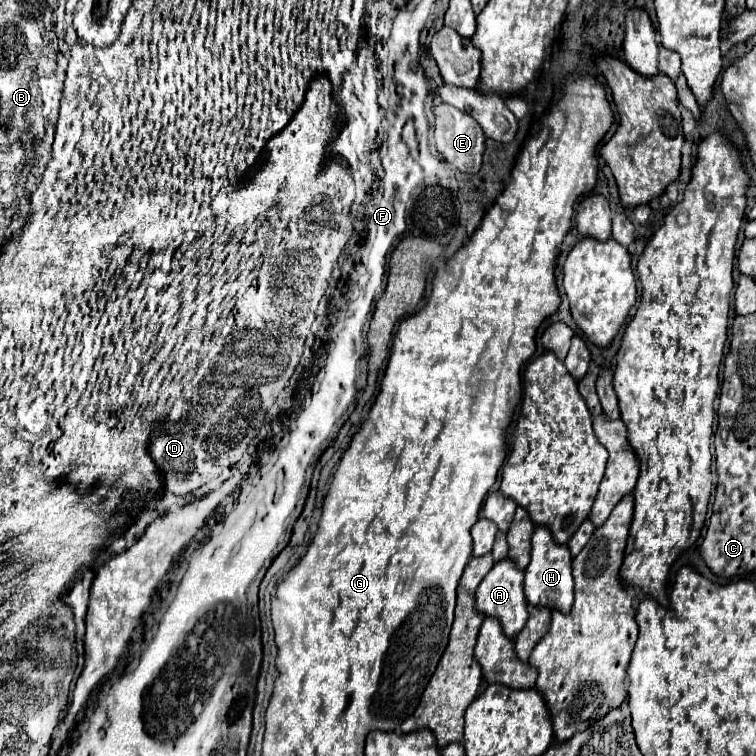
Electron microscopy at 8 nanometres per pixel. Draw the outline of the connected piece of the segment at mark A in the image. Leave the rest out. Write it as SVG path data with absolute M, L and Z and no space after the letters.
M510 559L498 561L488 571L488 575L482 579L482 583L478 585L476 595L474 595L474 609L480 611L482 615L496 617L502 625L504 635L508 635L510 639L514 639L518 635L518 631L524 627L524 623L528 619L528 603L526 603L526 597L522 595L522 575L524 575L524 571L516 569L516 565Z

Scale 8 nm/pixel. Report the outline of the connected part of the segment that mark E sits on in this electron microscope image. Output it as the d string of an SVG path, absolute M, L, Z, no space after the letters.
M440 103L434 109L434 113L436 113L436 133L434 133L434 137L436 137L438 153L462 173L478 173L480 167L482 167L482 155L486 151L486 137L484 137L482 127L468 113L460 111L452 105L446 105L446 103Z

